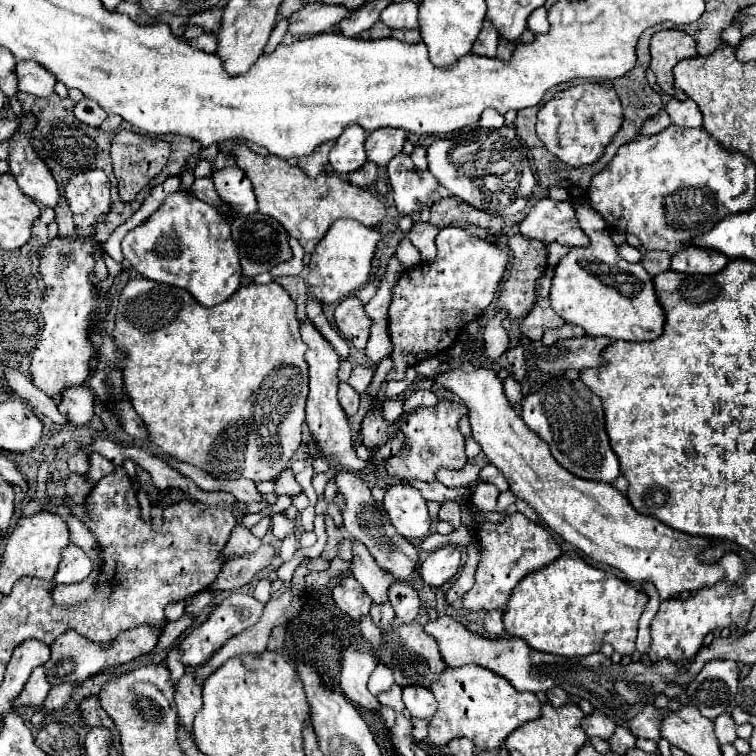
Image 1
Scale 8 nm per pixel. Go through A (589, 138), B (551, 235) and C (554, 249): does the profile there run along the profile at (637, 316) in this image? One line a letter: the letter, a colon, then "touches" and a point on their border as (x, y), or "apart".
A: apart
B: touches (580, 247)
C: touches (561, 258)

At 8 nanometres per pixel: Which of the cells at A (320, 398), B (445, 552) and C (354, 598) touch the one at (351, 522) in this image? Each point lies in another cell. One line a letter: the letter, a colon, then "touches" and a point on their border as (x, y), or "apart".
A: touches (349, 470)
B: touches (419, 564)
C: apart

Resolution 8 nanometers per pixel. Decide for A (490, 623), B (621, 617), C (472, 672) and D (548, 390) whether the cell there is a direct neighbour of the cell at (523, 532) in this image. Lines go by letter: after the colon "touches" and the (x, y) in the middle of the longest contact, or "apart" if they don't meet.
A: touches (495, 608)
B: touches (525, 576)
C: apart
D: apart

